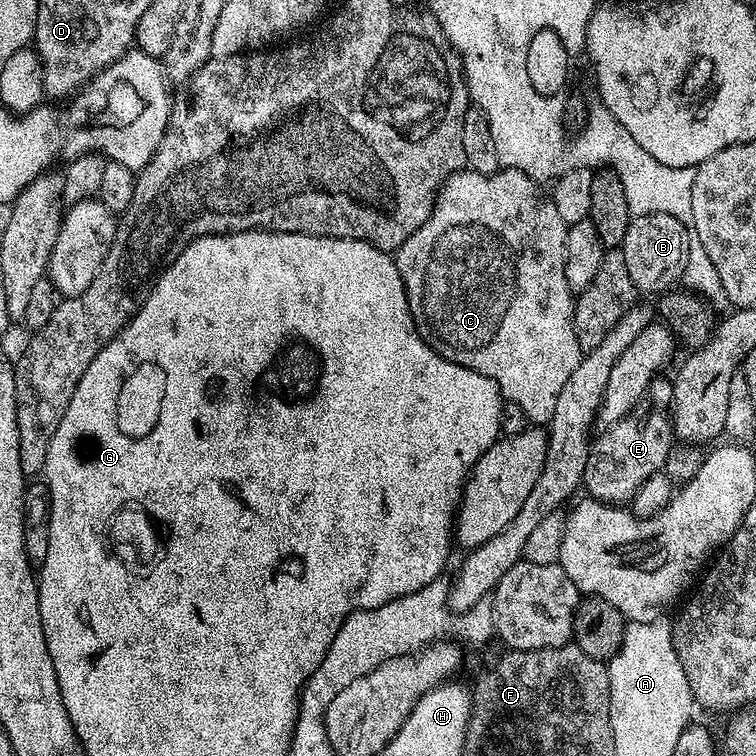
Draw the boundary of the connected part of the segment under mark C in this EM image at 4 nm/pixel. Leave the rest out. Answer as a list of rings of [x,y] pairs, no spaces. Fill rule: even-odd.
[[[513,168],[497,170],[490,176],[484,176],[482,173],[473,172],[471,170],[455,172],[455,174],[453,174],[453,176],[441,186],[440,191],[436,193],[436,204],[432,208],[430,218],[426,218],[426,222],[422,222],[422,226],[418,226],[418,230],[414,230],[414,234],[410,234],[410,238],[406,238],[406,242],[402,242],[402,246],[397,248],[394,253],[394,259],[398,266],[398,274],[404,283],[408,305],[412,311],[412,317],[416,323],[416,329],[420,332],[420,337],[424,339],[424,341],[442,358],[446,358],[455,364],[466,366],[478,374],[486,374],[486,378],[490,378],[499,386],[500,395],[505,401],[507,401],[507,403],[522,406],[522,414],[526,414],[528,423],[532,426],[547,425],[548,421],[552,419],[554,406],[558,402],[558,394],[562,394],[562,386],[566,386],[566,381],[570,378],[570,374],[574,374],[574,370],[578,370],[578,366],[582,359],[582,349],[578,346],[578,338],[574,334],[574,322],[572,321],[574,318],[574,293],[571,286],[566,282],[566,234],[568,233],[568,224],[562,222],[562,217],[558,214],[557,208],[554,207],[554,202],[551,198],[545,195],[545,193],[543,196],[543,194],[540,193],[540,188],[541,185],[533,180],[532,177],[522,174]]]

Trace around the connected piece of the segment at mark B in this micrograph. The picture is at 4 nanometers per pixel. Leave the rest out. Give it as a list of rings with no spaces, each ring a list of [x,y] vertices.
[[[651,212],[631,217],[622,251],[630,270],[630,282],[634,282],[637,293],[663,294],[683,281],[688,261],[688,230],[689,225],[678,222],[674,214]]]

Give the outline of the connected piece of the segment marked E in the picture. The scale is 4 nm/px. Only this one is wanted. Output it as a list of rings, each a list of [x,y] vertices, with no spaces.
[[[666,378],[653,380],[648,391],[644,393],[644,399],[632,409],[630,414],[623,416],[618,422],[607,425],[600,437],[597,435],[591,441],[588,450],[588,461],[584,471],[583,487],[588,488],[587,495],[593,500],[600,500],[603,504],[614,504],[624,506],[631,501],[632,496],[655,472],[661,471],[666,462],[666,454],[670,454],[674,443],[672,431],[672,417],[670,409],[672,406],[672,380]]]

